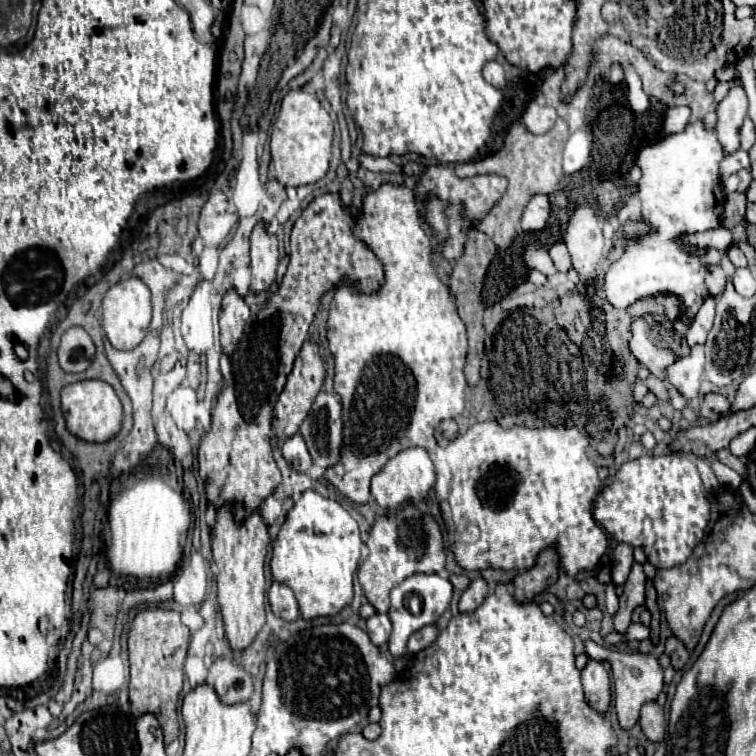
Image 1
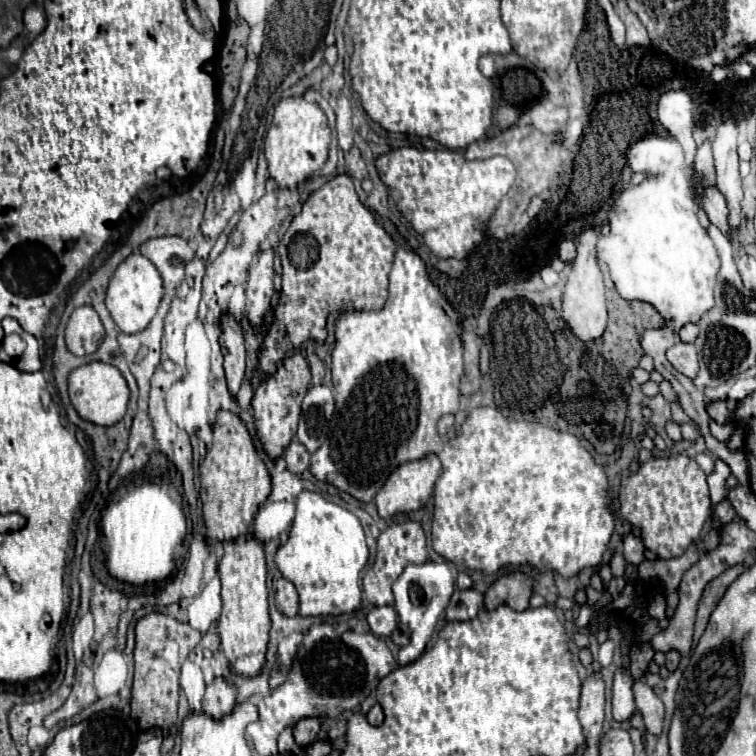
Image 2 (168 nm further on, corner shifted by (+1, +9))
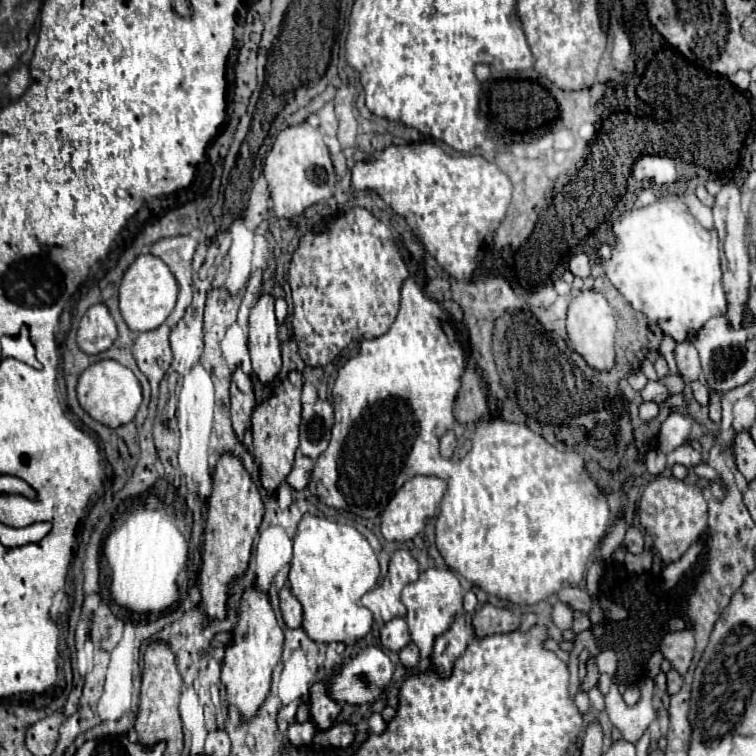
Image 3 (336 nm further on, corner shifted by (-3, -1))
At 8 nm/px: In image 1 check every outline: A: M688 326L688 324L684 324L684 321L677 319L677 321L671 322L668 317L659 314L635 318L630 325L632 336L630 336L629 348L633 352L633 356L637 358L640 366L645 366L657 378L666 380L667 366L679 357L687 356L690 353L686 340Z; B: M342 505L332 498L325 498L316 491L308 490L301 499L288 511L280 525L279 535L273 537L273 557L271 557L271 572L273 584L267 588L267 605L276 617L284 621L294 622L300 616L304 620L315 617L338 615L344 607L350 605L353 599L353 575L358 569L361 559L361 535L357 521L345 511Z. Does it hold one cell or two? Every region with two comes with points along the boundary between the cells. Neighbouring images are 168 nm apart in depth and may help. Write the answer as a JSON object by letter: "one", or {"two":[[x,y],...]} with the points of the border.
{"A":"one","B":{"two":[[274,580],[282,582],[292,591],[300,615]]}}

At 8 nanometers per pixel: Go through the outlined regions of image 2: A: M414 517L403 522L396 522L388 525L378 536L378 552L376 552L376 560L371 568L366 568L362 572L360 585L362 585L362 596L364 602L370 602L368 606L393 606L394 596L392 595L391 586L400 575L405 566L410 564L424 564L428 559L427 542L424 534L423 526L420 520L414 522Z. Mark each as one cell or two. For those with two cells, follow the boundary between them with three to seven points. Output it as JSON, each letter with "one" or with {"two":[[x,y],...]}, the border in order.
{"A":"one"}

